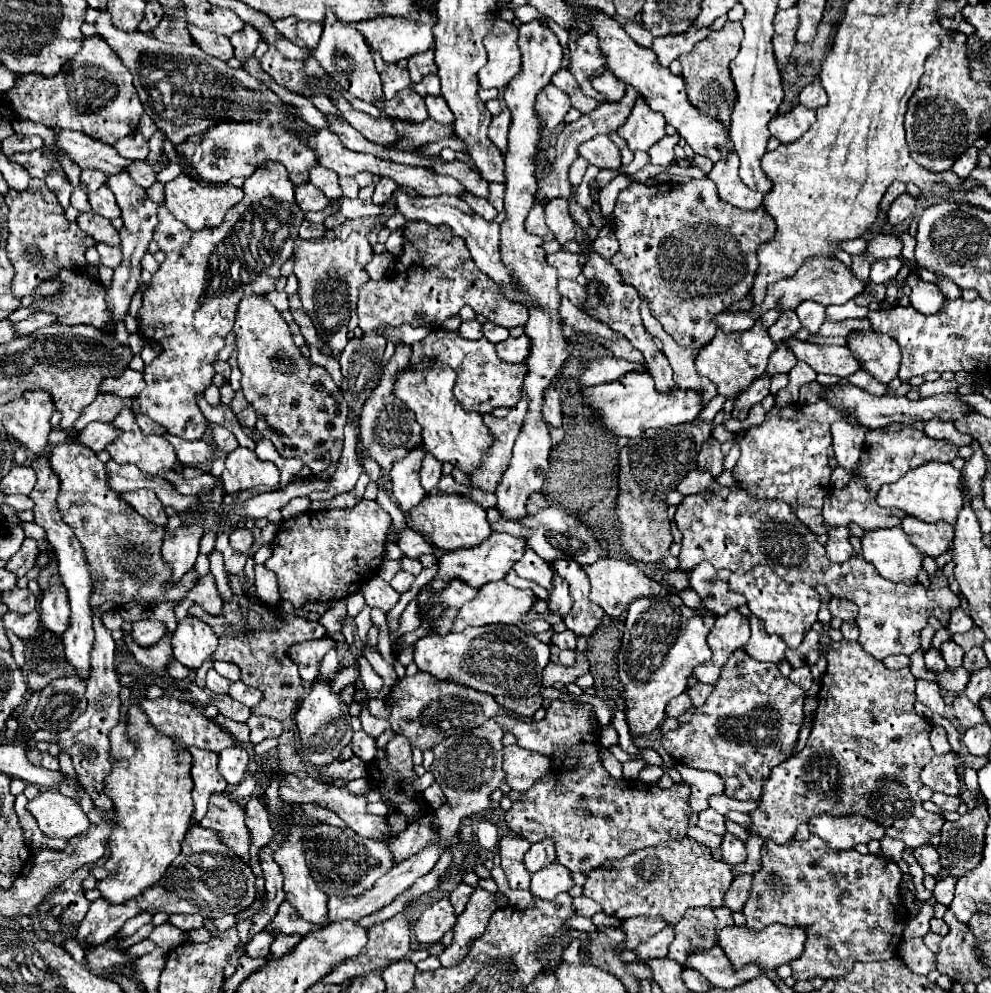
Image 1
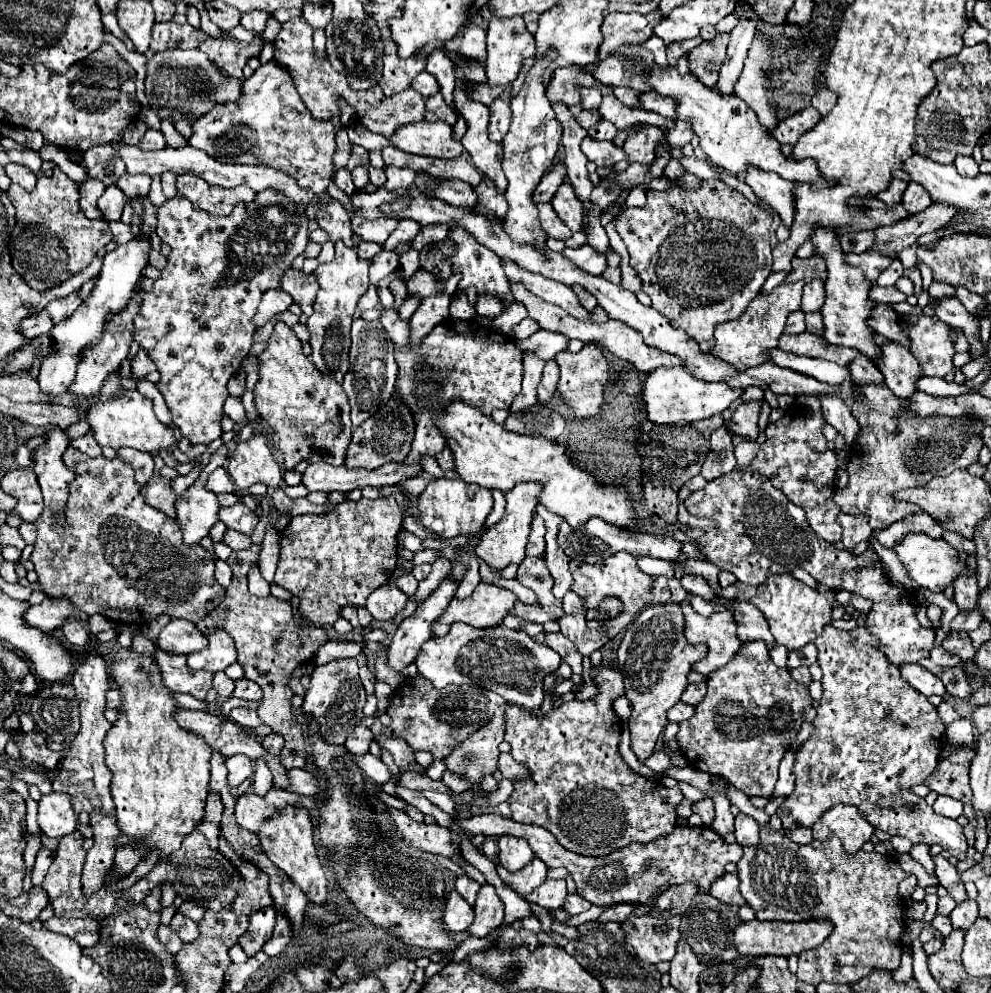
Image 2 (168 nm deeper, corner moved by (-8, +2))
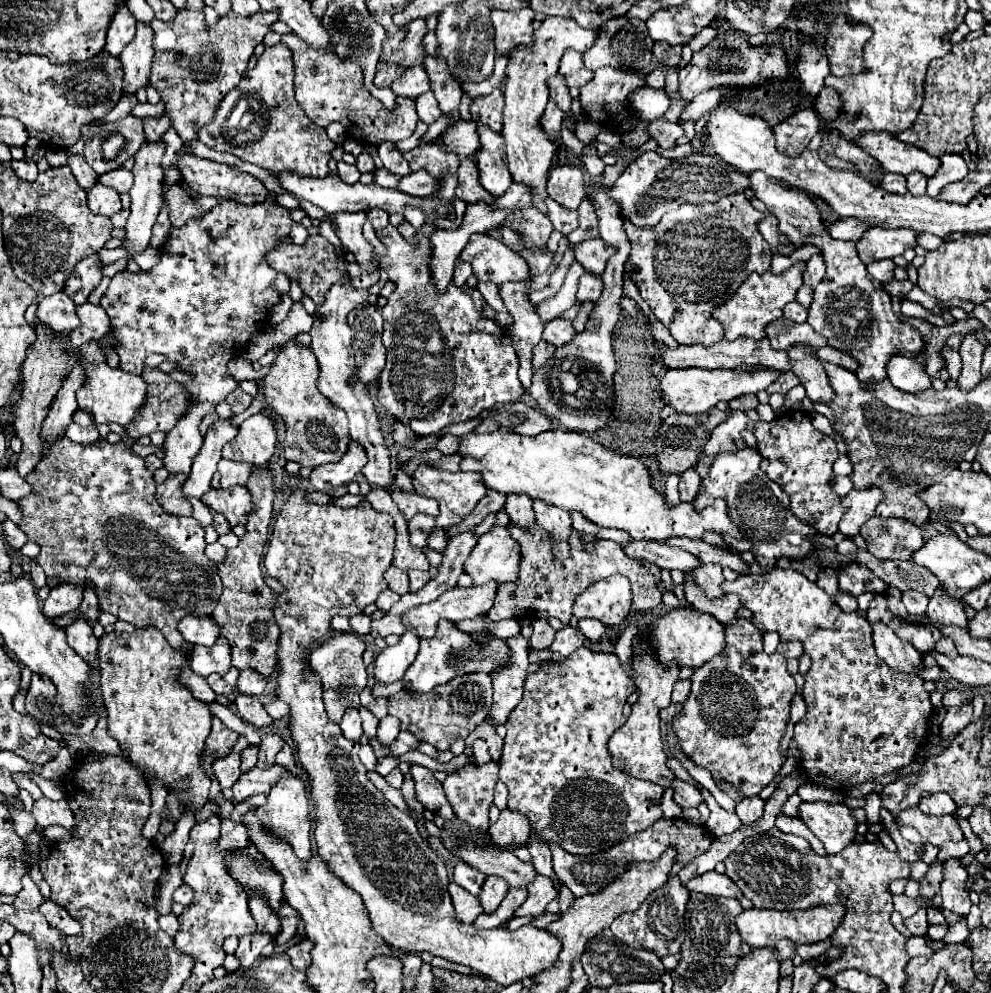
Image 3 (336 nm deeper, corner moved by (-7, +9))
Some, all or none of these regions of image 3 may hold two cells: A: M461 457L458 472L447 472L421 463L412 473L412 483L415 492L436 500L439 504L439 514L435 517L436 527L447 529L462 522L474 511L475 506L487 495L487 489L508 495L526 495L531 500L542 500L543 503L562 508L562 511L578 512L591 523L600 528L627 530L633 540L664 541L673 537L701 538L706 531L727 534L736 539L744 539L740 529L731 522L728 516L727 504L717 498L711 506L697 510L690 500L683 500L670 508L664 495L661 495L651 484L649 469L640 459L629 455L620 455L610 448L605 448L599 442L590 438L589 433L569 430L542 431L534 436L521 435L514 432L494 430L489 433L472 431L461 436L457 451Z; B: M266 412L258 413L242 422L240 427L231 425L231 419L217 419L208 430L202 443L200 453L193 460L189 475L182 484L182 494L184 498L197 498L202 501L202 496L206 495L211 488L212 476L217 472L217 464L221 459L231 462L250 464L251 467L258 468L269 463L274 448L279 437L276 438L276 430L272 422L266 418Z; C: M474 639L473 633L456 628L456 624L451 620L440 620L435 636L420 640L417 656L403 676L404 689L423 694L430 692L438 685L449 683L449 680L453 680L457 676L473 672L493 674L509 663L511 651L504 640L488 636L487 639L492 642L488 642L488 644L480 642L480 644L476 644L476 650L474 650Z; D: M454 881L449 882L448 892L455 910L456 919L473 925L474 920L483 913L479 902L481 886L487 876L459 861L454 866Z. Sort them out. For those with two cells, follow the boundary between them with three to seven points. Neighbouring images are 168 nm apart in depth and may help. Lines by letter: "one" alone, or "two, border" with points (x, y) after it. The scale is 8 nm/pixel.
A: two, border (459, 471), (476, 474), (486, 489)
B: two, border (238, 427), (236, 434), (221, 451), (223, 458)
C: one
D: two, border (453, 882), (465, 889), (476, 897)

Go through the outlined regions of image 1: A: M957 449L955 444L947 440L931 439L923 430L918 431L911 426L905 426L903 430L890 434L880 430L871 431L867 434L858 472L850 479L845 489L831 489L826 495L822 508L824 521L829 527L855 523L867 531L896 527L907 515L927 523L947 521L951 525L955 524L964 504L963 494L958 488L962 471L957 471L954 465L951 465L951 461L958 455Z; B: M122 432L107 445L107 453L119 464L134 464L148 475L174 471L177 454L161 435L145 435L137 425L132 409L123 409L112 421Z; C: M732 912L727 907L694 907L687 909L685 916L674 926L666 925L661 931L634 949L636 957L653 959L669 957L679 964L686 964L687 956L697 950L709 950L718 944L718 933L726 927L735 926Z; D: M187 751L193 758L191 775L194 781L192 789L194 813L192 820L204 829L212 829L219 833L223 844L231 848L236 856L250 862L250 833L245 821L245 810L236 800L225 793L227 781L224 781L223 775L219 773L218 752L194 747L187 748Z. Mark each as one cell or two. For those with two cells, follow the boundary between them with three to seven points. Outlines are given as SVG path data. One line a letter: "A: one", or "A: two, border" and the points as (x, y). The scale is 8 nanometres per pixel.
A: two, border (950, 462), (925, 462), (878, 489), (876, 502), (884, 507), (899, 508), (905, 516)
B: one
C: two, border (673, 926), (673, 938), (667, 947), (667, 956)
D: two, border (224, 791), (214, 792), (209, 797), (206, 812), (199, 823)

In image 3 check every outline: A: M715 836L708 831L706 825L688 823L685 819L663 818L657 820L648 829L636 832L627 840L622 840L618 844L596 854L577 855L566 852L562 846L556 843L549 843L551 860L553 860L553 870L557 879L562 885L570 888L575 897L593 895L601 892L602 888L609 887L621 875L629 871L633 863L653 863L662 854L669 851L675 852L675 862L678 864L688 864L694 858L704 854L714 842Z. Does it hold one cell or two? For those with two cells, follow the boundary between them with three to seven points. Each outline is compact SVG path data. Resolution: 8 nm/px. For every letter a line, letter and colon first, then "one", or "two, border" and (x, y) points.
A: one

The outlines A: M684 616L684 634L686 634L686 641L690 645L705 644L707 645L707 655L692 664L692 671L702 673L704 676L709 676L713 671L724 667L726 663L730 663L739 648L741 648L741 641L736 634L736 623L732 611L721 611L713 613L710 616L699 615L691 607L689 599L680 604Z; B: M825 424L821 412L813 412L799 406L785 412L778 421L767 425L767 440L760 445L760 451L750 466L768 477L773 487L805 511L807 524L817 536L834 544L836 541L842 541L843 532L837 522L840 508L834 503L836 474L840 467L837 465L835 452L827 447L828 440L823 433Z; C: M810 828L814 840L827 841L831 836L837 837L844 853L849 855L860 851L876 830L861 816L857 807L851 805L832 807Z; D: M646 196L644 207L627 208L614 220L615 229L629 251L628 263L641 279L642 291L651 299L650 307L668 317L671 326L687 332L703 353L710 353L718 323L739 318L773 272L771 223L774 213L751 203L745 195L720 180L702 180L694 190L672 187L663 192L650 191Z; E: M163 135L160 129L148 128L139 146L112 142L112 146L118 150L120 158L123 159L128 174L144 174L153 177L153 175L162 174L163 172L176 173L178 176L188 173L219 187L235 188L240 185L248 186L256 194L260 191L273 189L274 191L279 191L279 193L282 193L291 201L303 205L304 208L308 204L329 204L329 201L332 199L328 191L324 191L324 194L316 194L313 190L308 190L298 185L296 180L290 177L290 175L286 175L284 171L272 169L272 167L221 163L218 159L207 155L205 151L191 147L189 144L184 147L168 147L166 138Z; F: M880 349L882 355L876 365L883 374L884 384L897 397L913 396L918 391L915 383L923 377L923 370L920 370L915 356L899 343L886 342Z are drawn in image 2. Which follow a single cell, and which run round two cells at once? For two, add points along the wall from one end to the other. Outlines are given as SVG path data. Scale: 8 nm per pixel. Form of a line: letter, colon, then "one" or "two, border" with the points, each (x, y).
A: one
B: one
C: one
D: one
E: two, border (138, 146), (144, 150), (161, 149), (167, 146)
F: one

